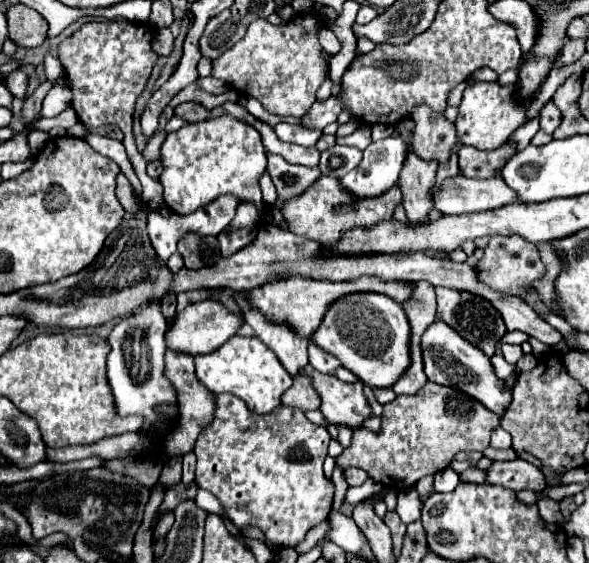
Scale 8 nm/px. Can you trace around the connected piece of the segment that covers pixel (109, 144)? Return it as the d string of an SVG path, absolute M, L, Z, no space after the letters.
M92 132L92 134L86 134L84 138L90 142L90 146L92 146L94 150L102 152L102 156L112 158L112 160L120 166L120 170L128 176L128 180L130 180L135 193L138 195L139 199L143 201L141 197L142 186L134 172L134 168L132 168L132 164L130 164L130 160L128 160L128 156L126 156L124 144L118 142L118 140L112 140L112 138L106 138L106 136L100 136L100 134L94 134L94 132Z

